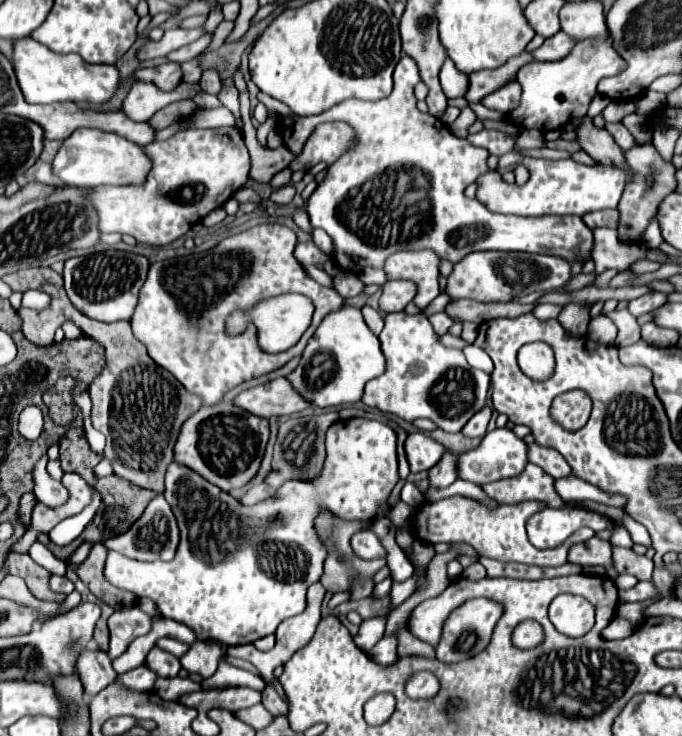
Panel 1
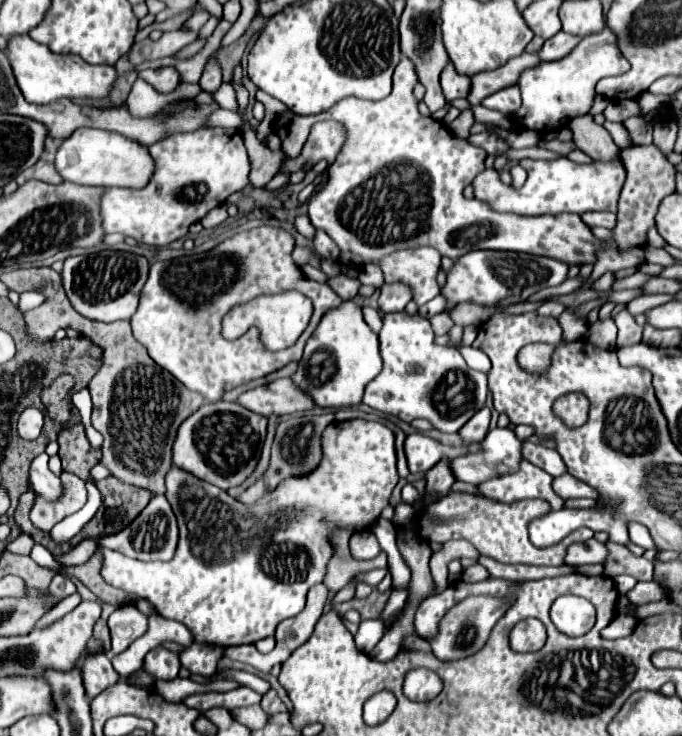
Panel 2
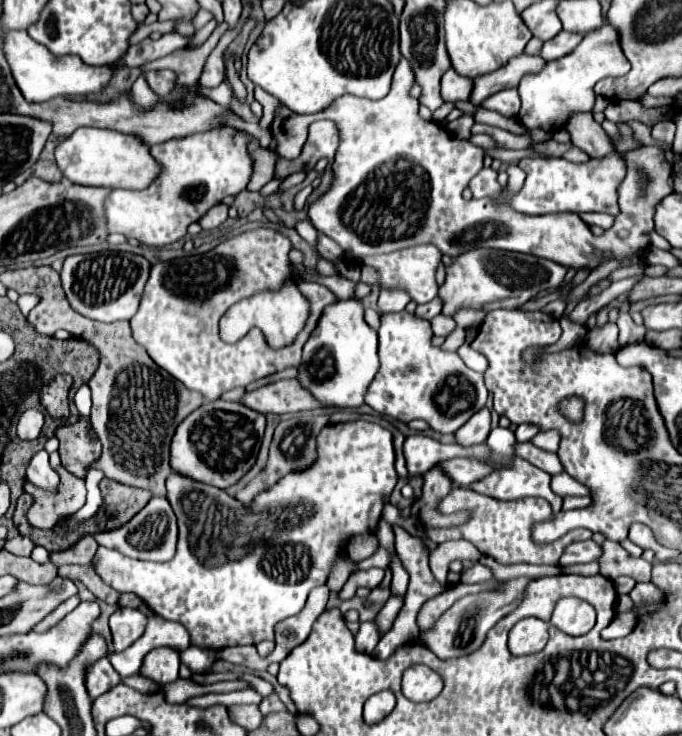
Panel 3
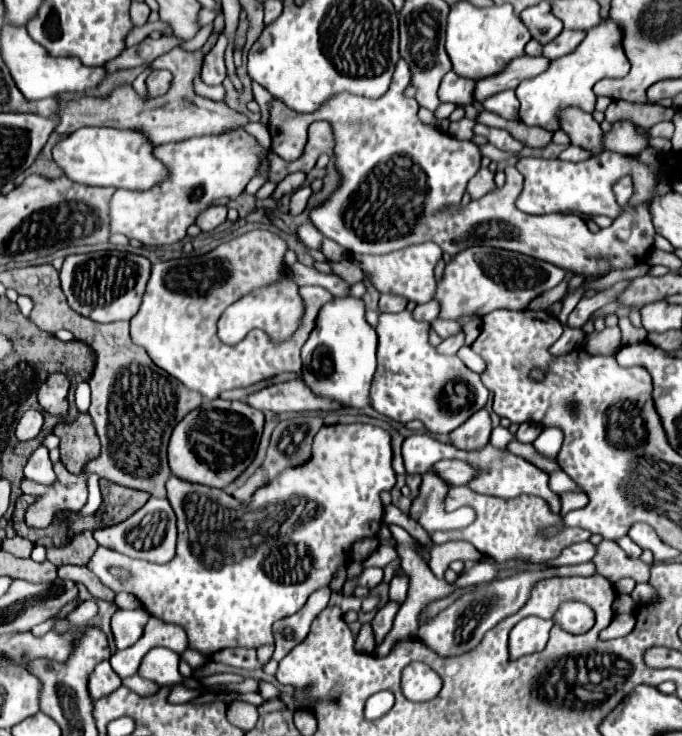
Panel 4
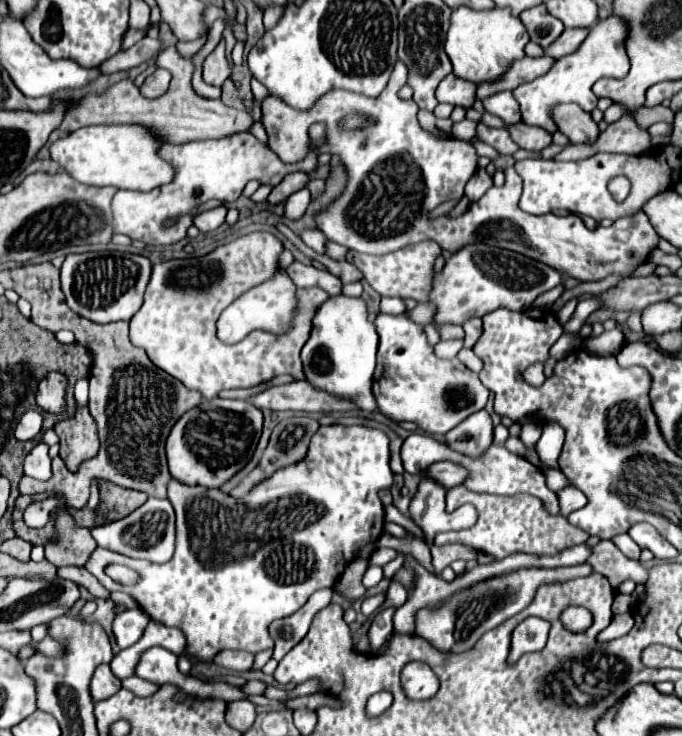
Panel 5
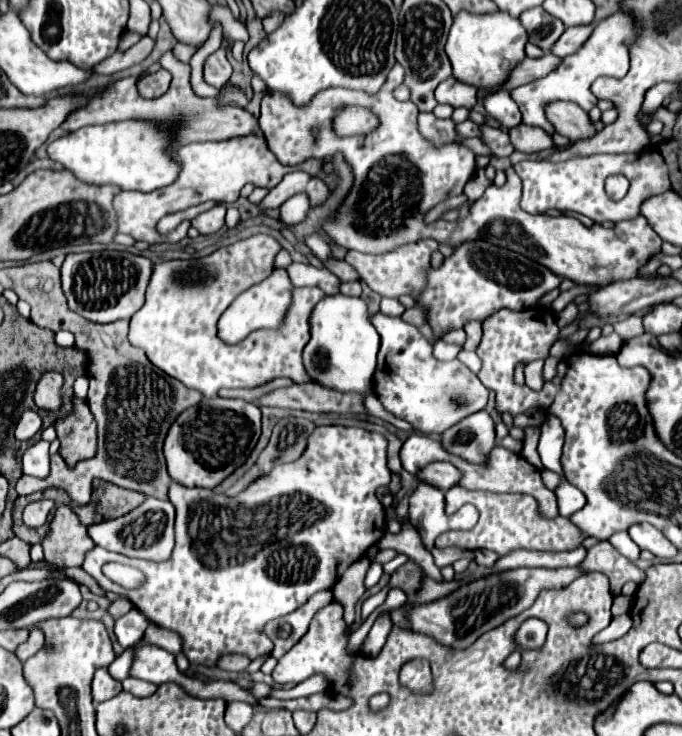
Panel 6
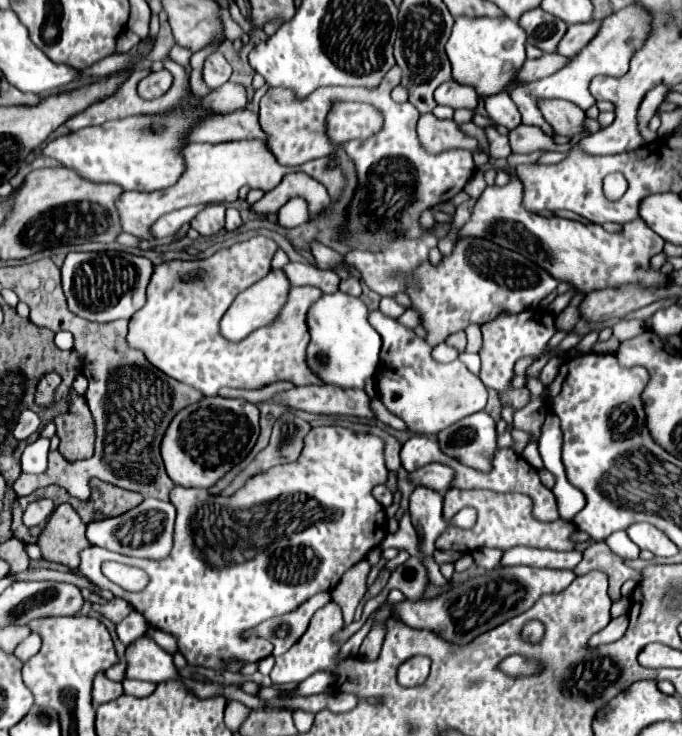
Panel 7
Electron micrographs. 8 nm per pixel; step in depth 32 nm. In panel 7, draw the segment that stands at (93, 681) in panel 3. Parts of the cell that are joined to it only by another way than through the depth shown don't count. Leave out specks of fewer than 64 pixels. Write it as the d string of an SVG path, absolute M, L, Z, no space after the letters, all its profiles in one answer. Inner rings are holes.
M98 672L94 678L94 688L92 688L92 700L94 706L110 702L114 698L118 698L122 694L122 684L120 682L112 682L104 672Z

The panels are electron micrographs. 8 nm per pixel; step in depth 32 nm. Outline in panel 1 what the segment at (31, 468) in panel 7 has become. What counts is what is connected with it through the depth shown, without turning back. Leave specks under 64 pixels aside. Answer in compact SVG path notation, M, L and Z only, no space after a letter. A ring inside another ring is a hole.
M48 456L40 458L34 468L34 494L38 502L42 502L48 508L58 508L60 504L68 502L68 490L62 486L62 482L52 480L46 472Z

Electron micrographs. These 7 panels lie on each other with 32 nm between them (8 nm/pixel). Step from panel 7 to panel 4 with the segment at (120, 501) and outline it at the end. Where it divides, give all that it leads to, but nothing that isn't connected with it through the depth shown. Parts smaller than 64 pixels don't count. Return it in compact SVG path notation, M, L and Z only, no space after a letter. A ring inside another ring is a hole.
M100 480L100 490L102 490L102 506L98 508L96 514L86 518L78 514L68 516L74 536L84 530L94 532L96 528L108 528L112 524L120 524L128 516L132 516L136 510L140 510L150 498L148 492L118 486L108 480Z

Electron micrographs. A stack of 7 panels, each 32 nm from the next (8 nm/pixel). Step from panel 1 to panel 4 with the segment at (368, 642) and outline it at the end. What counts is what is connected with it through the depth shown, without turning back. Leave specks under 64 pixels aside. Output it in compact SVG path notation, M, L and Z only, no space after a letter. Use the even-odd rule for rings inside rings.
M362 624L358 636L356 636L356 650L364 652L364 654L372 654L376 648L376 638L374 638L374 630L372 624Z

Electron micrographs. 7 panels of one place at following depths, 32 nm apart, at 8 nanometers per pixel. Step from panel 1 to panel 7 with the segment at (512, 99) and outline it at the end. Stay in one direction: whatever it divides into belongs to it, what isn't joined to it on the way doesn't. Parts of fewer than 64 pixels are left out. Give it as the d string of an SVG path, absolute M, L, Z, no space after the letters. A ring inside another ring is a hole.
M500 92L494 96L486 96L486 112L488 116L496 122L506 126L508 130L516 128L520 124L520 112L516 108L516 104L512 102L508 92Z

